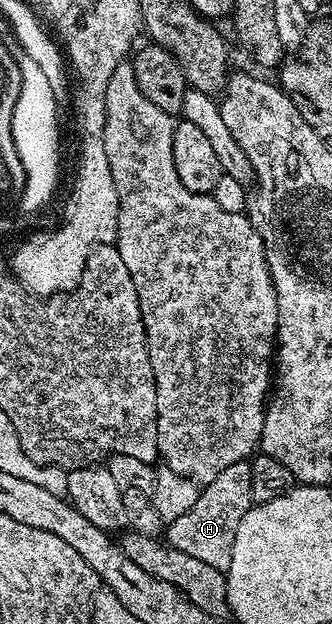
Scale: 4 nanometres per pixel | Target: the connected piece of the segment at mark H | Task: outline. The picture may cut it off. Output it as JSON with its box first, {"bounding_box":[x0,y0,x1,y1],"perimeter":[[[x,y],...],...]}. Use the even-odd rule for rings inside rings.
{"bounding_box":[167,460,254,573],"perimeter":[[[240,460],[235,462],[235,466],[227,466],[219,478],[198,491],[195,506],[191,506],[187,514],[168,521],[167,543],[175,550],[183,550],[183,554],[191,554],[208,562],[215,566],[215,570],[228,573],[231,550],[235,546],[235,530],[239,530],[243,514],[247,514],[254,503],[251,494],[251,463],[249,460]]]}

